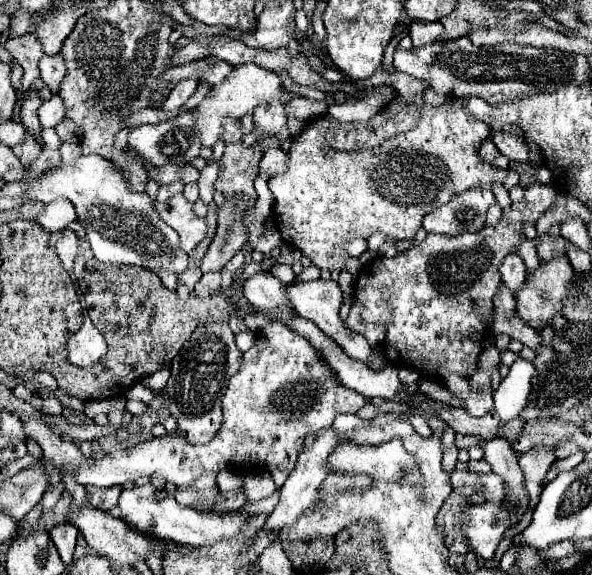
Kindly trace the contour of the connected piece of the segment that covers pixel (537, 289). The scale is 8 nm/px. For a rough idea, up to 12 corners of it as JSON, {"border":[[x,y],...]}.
{"border":[[568,258],[542,262],[516,294],[532,328],[562,310],[574,270]]}

